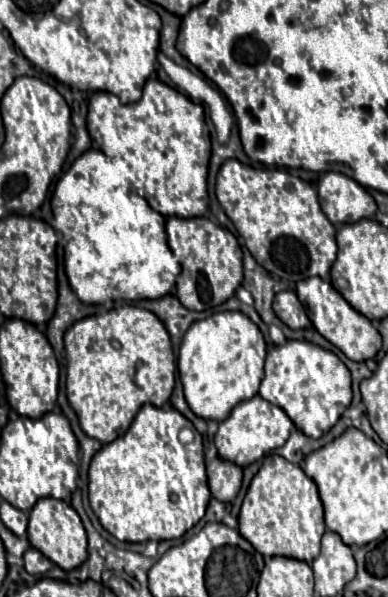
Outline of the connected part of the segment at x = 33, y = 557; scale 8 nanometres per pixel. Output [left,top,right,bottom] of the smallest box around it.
[24,547,52,575]

